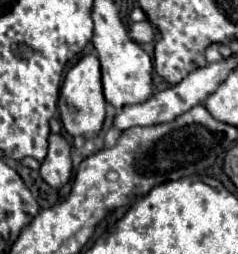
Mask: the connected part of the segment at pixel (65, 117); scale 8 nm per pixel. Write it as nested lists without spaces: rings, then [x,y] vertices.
[[[84,55],[76,65],[72,65],[64,77],[60,99],[58,99],[58,113],[64,129],[72,137],[90,137],[102,129],[104,115],[106,115],[106,101],[102,95],[102,81],[100,81],[100,61],[96,55]]]

